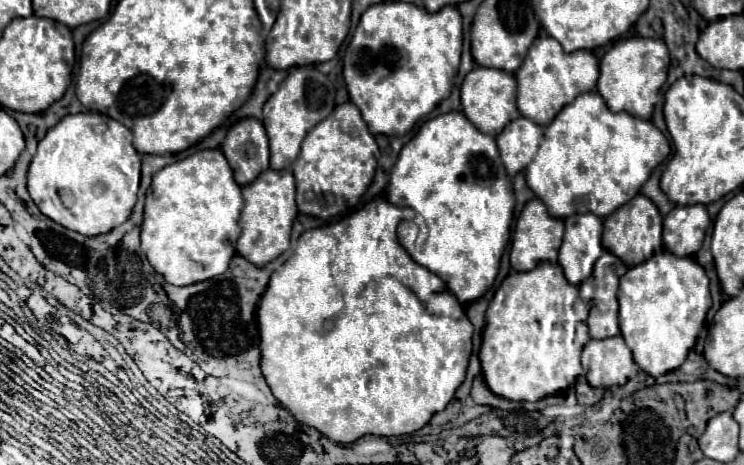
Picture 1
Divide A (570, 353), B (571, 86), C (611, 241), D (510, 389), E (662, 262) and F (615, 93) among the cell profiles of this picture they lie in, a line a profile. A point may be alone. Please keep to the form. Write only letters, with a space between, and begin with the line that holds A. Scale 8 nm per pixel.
A D
B
C
E
F

